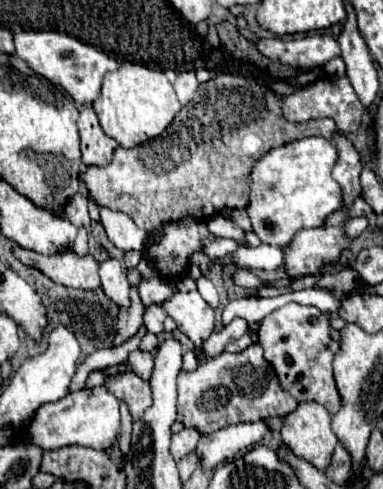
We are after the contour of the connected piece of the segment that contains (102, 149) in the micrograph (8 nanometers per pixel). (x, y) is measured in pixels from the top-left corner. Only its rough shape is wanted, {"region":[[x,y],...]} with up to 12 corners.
{"region":[[92,107],[80,111],[81,162],[108,165],[118,143]]}

